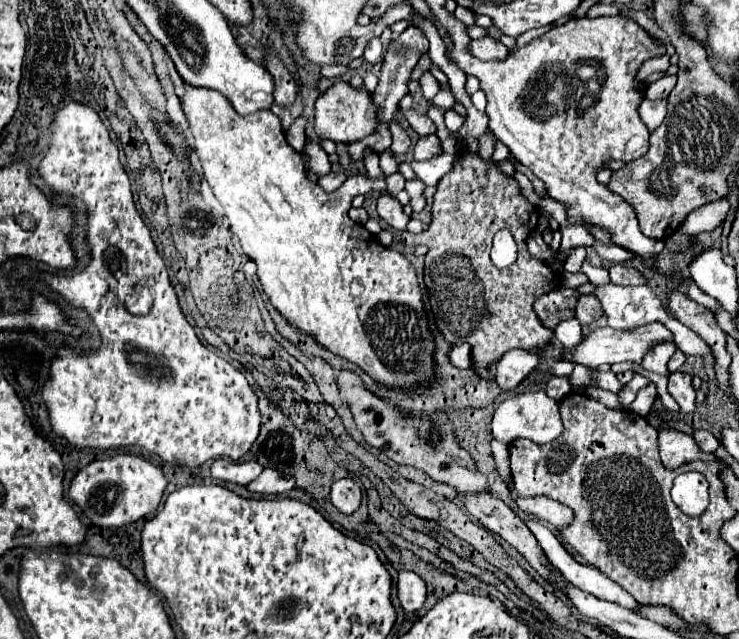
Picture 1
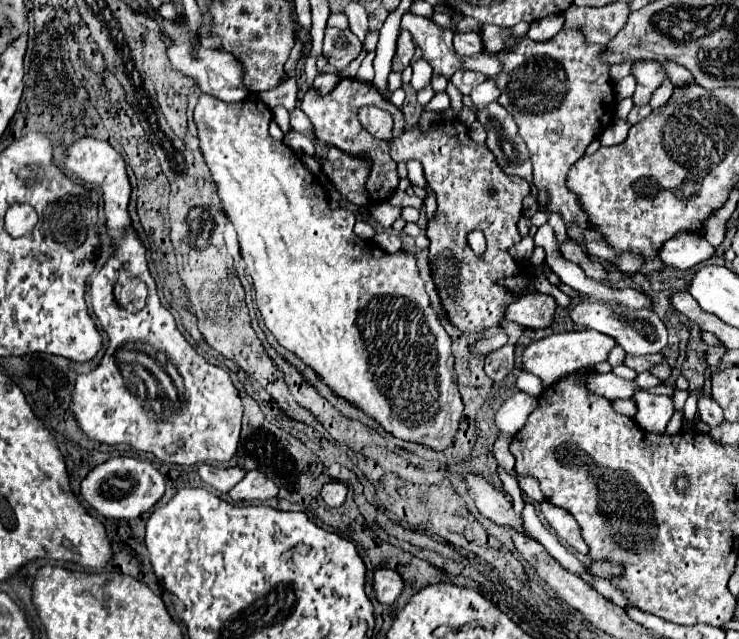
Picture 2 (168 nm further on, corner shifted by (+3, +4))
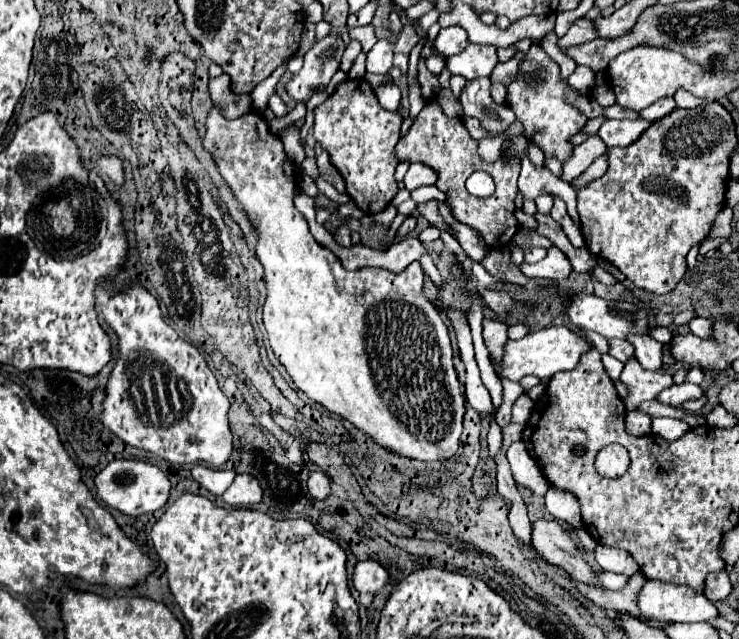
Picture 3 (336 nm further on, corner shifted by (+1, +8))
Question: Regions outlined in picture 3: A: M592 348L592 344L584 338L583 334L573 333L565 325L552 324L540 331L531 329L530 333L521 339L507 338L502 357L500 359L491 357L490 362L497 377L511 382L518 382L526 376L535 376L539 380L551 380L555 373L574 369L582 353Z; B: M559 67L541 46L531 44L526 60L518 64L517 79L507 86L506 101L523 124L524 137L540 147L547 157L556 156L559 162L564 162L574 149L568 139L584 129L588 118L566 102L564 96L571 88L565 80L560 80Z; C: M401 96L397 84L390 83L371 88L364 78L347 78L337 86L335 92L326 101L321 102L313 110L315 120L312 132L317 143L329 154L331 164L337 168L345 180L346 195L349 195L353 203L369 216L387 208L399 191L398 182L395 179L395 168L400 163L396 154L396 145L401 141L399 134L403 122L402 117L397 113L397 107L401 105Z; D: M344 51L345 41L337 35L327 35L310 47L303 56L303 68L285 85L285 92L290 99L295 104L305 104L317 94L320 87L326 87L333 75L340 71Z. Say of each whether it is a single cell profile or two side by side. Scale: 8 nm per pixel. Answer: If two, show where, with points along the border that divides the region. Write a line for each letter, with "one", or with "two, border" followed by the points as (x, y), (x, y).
A: one
B: one
C: two, border (373, 88), (376, 100), (384, 108), (396, 110)
D: one

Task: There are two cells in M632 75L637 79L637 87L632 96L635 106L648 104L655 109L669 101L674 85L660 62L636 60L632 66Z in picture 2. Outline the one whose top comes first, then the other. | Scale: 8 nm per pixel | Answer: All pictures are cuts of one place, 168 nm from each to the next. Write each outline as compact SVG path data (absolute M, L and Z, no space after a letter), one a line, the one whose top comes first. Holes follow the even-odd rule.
M636 60L632 66L632 75L637 79L637 87L632 96L635 106L649 104L651 94L667 78L660 62L654 60Z
M667 77L666 80L662 81L662 84L659 85L658 89L654 91L654 94L651 94L648 105L650 105L652 109L662 107L669 101L673 91L674 85L671 82L671 79Z

